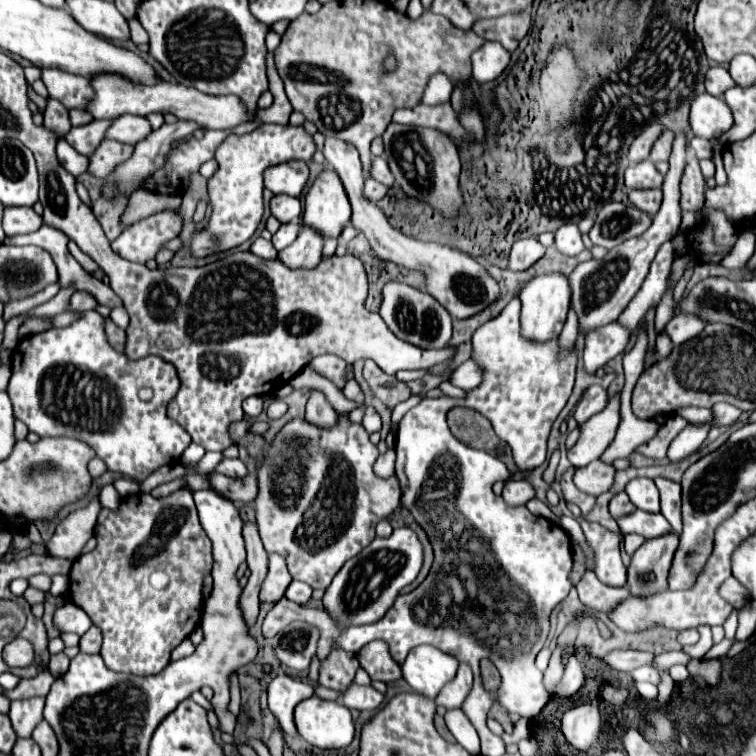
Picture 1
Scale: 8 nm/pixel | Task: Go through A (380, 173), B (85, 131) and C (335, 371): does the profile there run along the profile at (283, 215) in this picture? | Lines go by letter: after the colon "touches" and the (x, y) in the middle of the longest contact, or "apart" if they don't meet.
A: apart
B: apart
C: apart

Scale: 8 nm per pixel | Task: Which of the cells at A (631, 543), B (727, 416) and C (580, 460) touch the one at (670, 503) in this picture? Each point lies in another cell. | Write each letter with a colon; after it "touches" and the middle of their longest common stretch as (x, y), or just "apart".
A: apart
B: apart
C: apart

